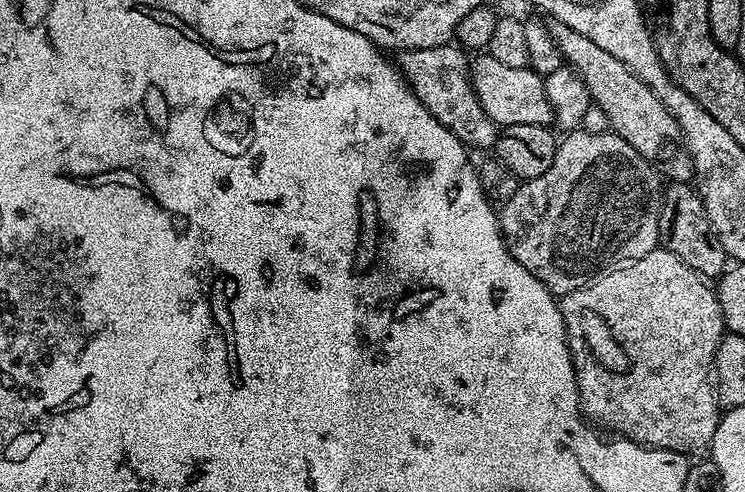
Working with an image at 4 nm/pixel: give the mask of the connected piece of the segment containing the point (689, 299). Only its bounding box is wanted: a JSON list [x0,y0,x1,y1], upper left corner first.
[559,246,726,454]

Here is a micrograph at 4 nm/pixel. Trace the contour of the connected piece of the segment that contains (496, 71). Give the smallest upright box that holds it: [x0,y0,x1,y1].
[470,54,553,126]

